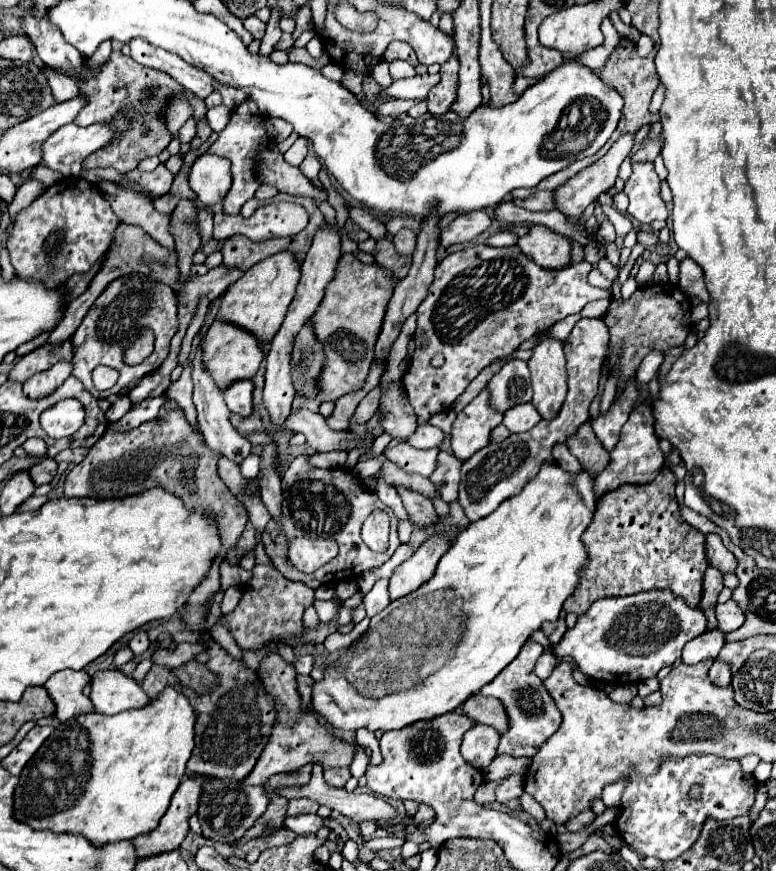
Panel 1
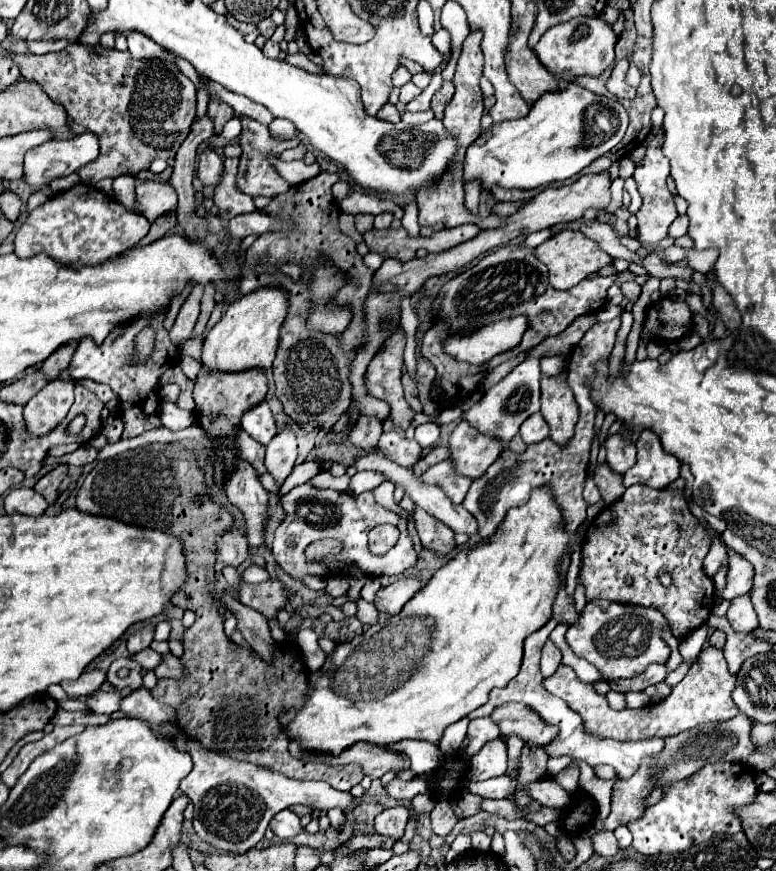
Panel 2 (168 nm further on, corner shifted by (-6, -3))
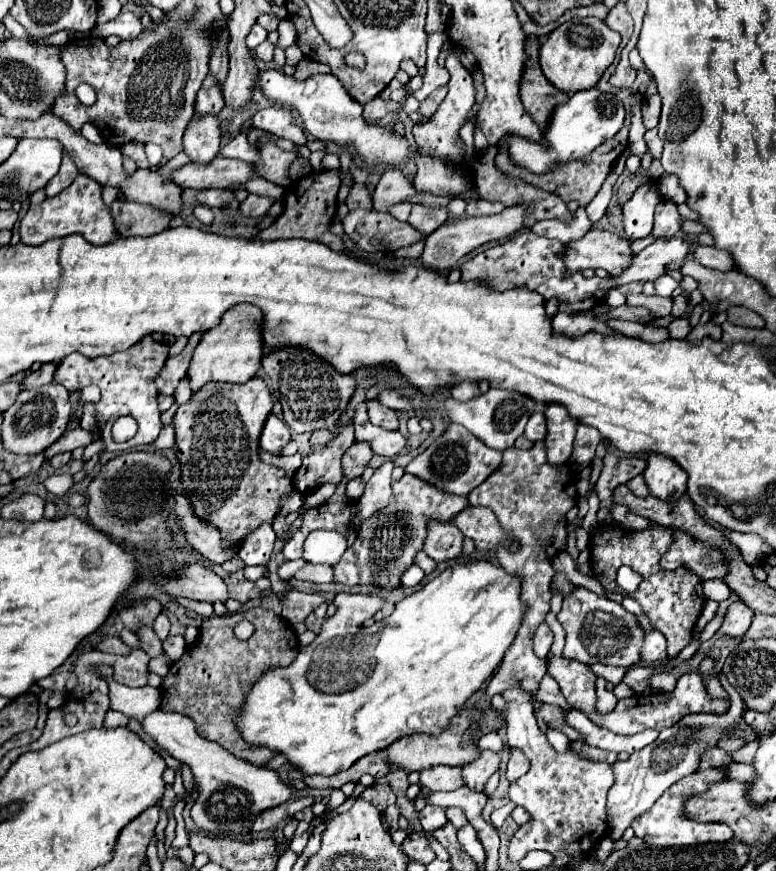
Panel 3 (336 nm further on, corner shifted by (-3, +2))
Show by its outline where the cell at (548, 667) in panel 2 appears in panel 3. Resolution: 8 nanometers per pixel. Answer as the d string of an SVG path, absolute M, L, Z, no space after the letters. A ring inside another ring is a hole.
M541 623L539 629L535 631L535 637L533 637L533 651L535 651L535 655L545 659L549 649L551 649L551 643L553 643L553 633L547 627L547 623Z

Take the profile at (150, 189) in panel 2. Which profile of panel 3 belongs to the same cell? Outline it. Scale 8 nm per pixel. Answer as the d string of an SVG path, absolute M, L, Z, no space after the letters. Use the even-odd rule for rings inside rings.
M115 201L111 207L111 215L115 221L115 231L121 237L133 235L155 235L169 227L171 217L149 205L137 205L133 201Z

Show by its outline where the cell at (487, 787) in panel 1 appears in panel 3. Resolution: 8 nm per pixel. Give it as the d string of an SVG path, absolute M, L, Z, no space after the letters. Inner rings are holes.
M425 805L425 807L419 811L419 823L421 823L421 827L423 827L427 833L443 827L443 825L447 823L445 809L443 809L443 807L435 807L435 805Z

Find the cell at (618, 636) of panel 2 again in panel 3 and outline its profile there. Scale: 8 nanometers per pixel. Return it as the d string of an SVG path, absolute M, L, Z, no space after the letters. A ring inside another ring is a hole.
M575 587L563 599L563 609L559 611L557 619L567 633L563 657L581 661L585 665L601 663L601 665L615 665L615 667L631 667L639 663L643 631L637 627L637 617L625 611L623 605L599 597L597 593L585 587Z

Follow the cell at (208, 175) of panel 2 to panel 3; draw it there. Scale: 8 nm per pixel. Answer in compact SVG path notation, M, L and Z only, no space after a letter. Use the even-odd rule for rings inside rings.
M195 113L185 129L183 147L193 163L211 163L221 147L219 119L215 115L199 117Z

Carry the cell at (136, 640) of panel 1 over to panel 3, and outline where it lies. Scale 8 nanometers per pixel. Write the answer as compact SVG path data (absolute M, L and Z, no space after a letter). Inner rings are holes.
M161 613L161 615L153 621L153 631L157 633L157 637L159 637L161 641L167 639L167 635L169 635L169 619L167 619L165 613Z

